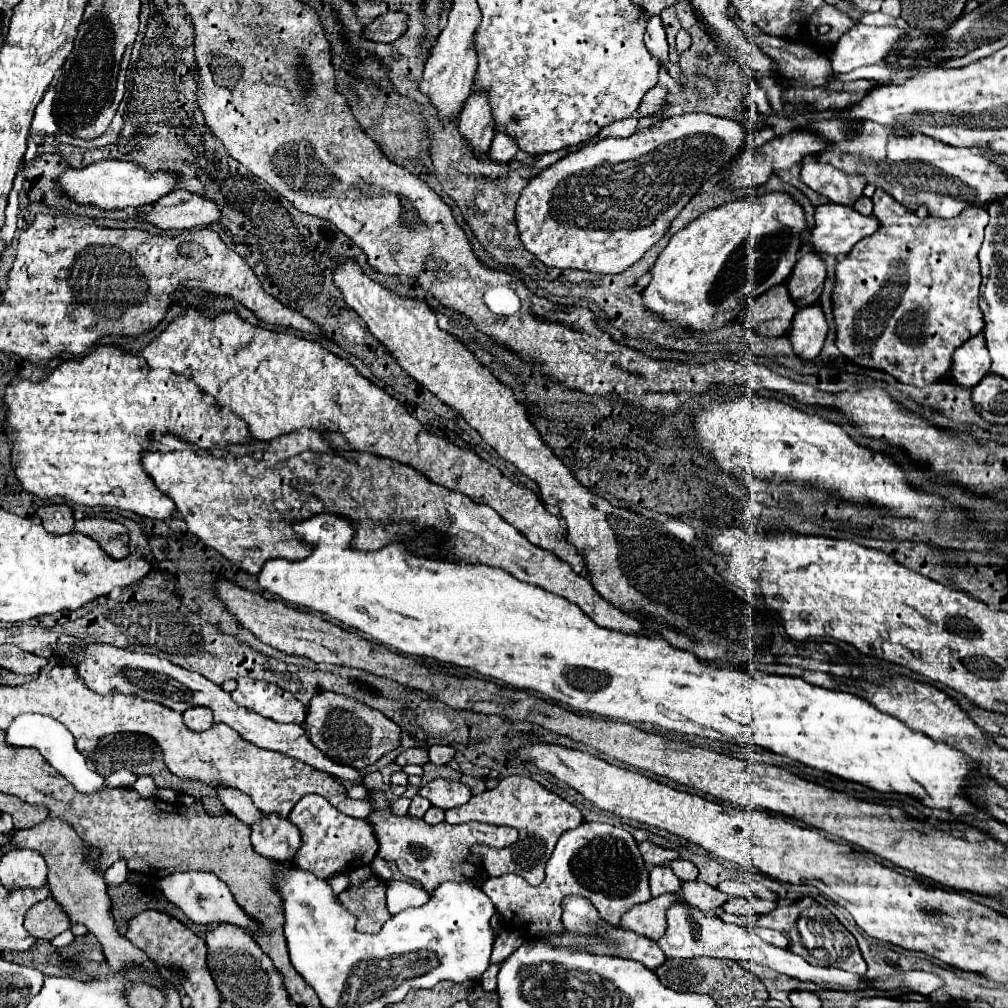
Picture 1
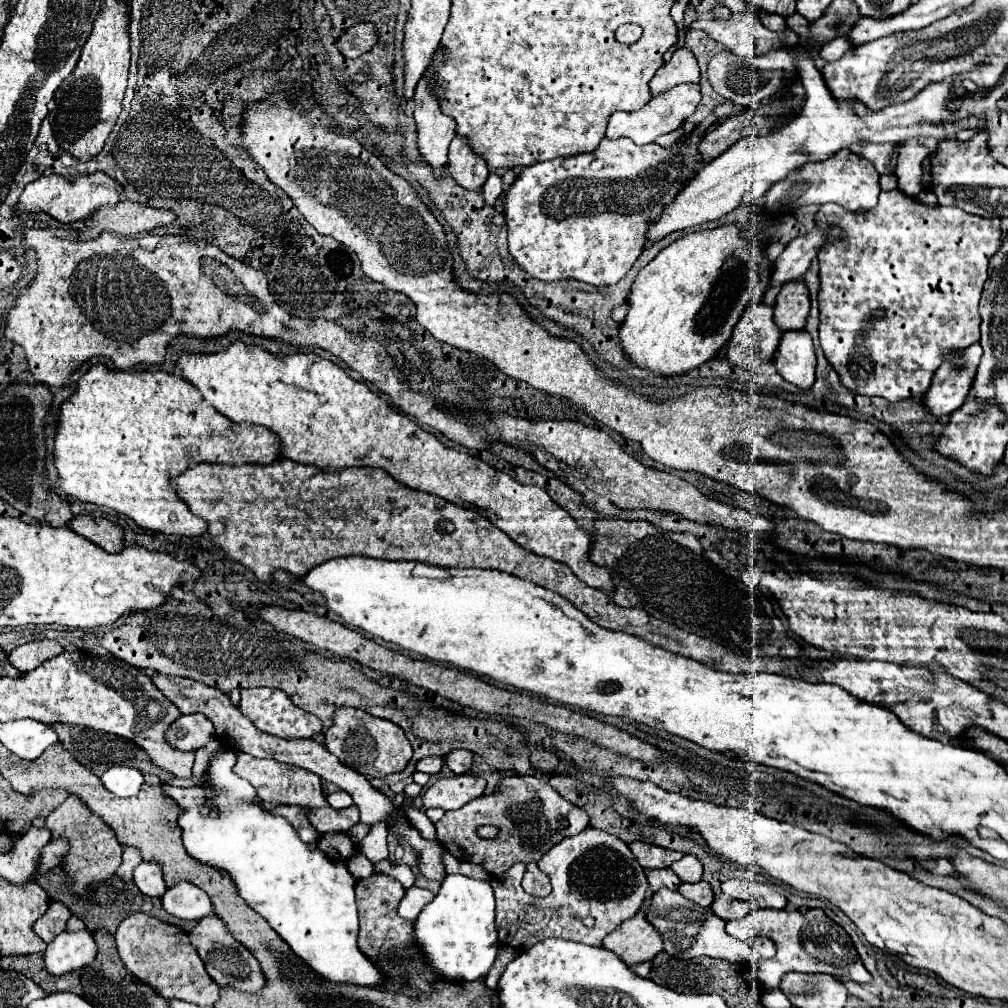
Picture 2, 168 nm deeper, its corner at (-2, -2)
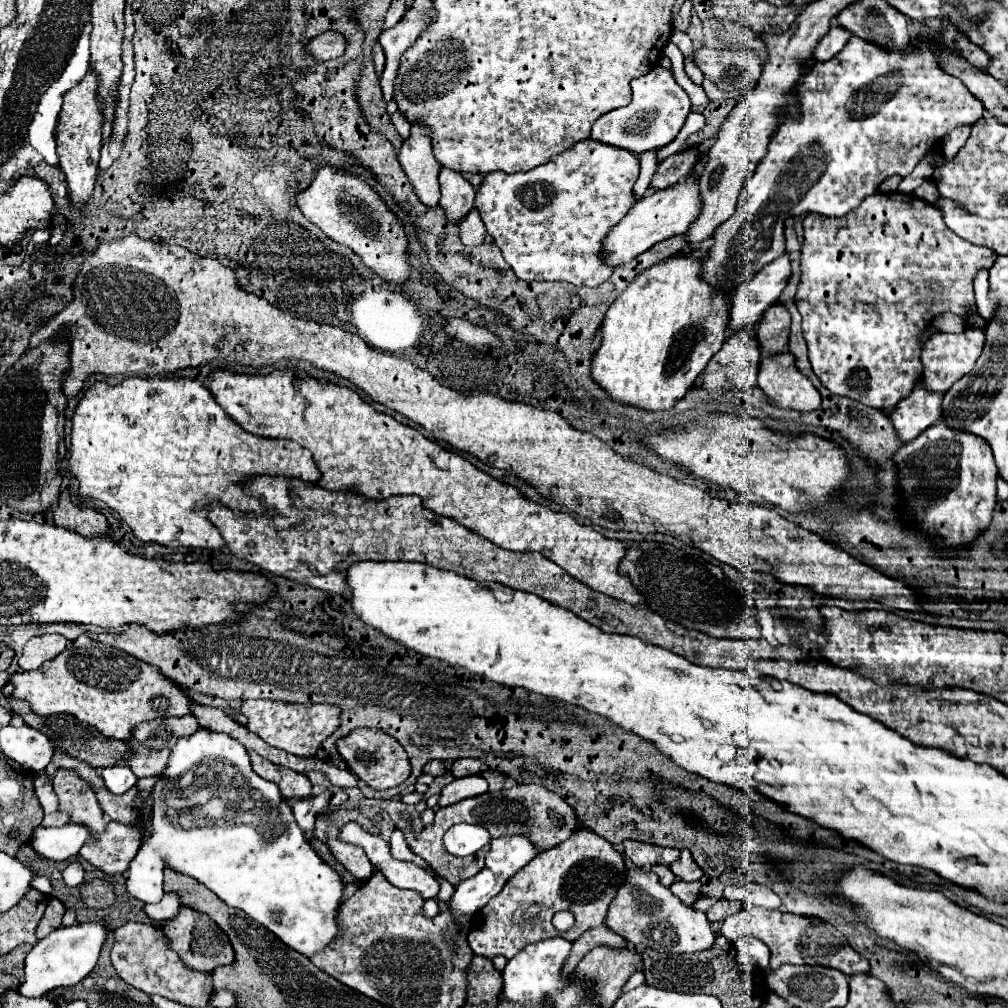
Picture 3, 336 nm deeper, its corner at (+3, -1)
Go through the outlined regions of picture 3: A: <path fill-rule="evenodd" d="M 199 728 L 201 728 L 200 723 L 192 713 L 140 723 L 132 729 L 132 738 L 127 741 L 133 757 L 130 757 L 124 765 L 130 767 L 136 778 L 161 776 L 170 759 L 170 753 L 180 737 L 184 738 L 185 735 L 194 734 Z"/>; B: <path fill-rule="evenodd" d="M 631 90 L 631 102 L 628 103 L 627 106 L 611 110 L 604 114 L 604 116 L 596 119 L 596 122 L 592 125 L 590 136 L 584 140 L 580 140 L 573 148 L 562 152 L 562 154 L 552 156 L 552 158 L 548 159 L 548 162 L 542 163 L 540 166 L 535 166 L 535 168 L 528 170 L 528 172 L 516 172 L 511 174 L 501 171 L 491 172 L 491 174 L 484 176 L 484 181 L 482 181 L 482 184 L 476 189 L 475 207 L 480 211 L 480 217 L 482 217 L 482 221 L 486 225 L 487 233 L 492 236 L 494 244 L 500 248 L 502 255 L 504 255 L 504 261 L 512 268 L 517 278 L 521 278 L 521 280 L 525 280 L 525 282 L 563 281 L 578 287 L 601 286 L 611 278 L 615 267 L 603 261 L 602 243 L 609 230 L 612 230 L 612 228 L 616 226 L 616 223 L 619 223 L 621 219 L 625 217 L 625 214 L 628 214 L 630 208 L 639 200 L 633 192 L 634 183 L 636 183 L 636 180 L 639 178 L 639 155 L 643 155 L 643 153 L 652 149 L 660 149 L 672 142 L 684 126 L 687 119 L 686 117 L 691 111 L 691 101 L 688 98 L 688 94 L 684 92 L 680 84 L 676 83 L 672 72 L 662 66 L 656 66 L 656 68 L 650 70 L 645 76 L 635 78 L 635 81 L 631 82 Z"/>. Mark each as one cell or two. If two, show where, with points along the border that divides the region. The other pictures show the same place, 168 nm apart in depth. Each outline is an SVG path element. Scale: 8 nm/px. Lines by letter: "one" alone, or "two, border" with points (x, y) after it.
A: one
B: two, border (588, 137), (603, 141), (606, 144), (617, 145), (639, 154)

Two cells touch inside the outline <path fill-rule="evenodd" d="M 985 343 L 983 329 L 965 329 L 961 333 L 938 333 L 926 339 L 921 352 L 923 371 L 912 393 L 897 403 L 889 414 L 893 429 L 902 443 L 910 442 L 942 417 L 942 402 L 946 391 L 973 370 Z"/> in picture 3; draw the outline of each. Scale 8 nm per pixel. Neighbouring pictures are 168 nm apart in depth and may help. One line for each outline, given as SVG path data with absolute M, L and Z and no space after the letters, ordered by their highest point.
M965 329L961 333L938 333L930 339L926 339L921 352L923 371L921 380L928 390L936 393L946 391L960 381L973 370L976 359L982 353L985 343L985 331L983 329Z
M920 379L912 393L891 409L889 419L902 443L914 440L940 420L944 396L945 393L928 390Z

